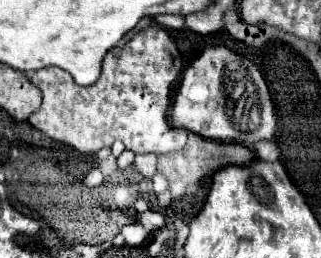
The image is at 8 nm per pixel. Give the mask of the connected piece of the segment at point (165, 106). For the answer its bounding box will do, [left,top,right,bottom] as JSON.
[28,24,188,154]

